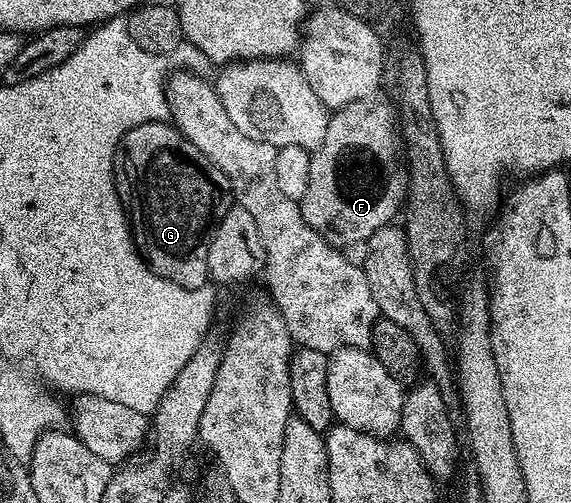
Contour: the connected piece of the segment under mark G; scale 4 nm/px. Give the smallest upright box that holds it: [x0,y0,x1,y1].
[116,120,227,289]

